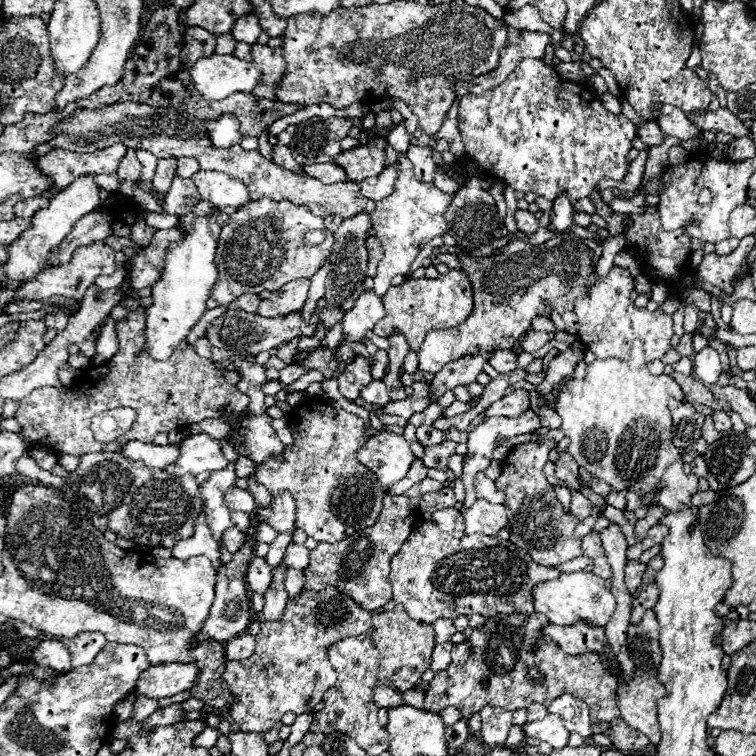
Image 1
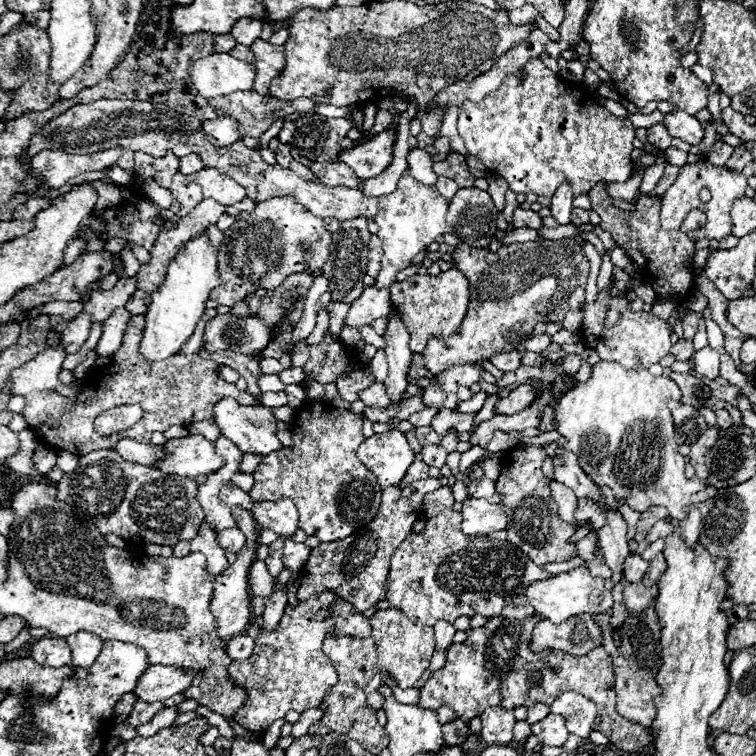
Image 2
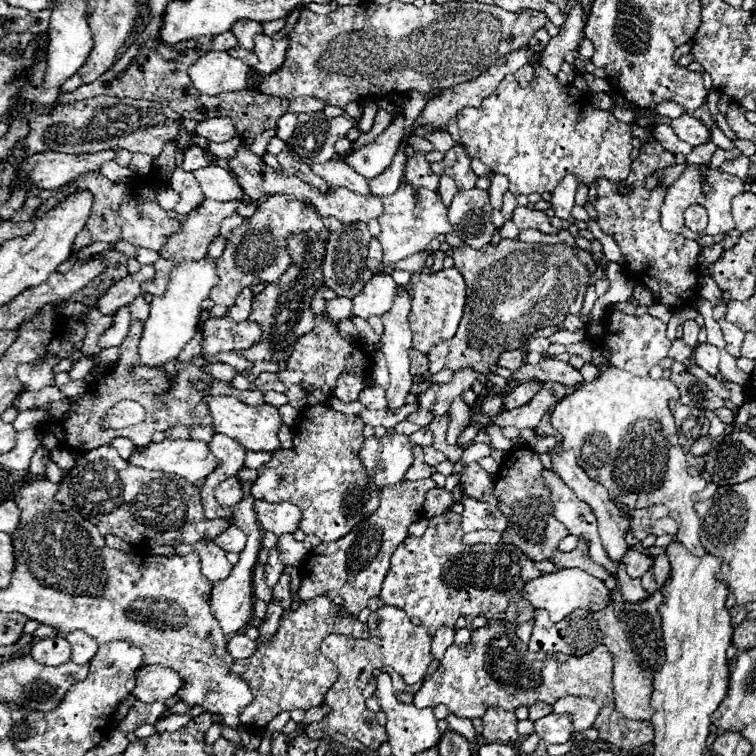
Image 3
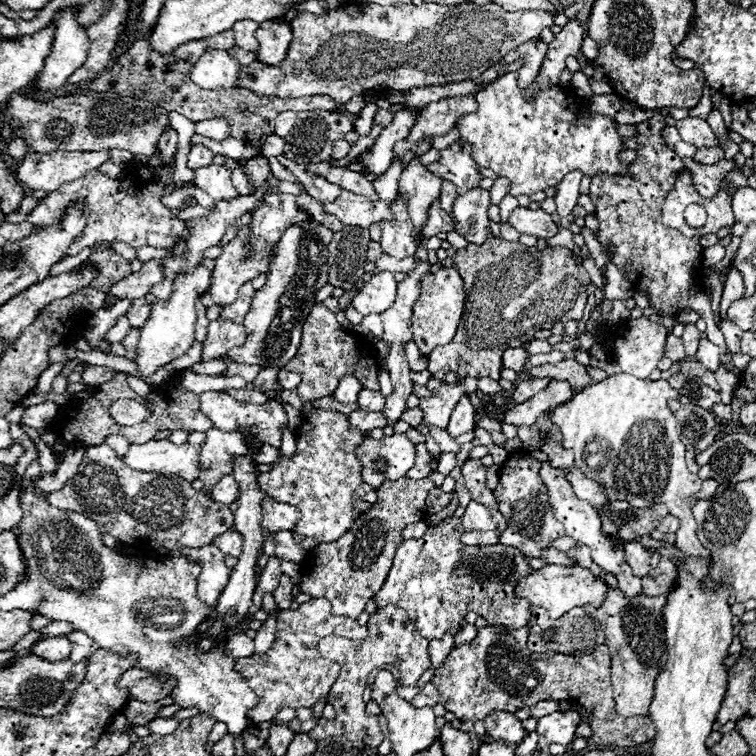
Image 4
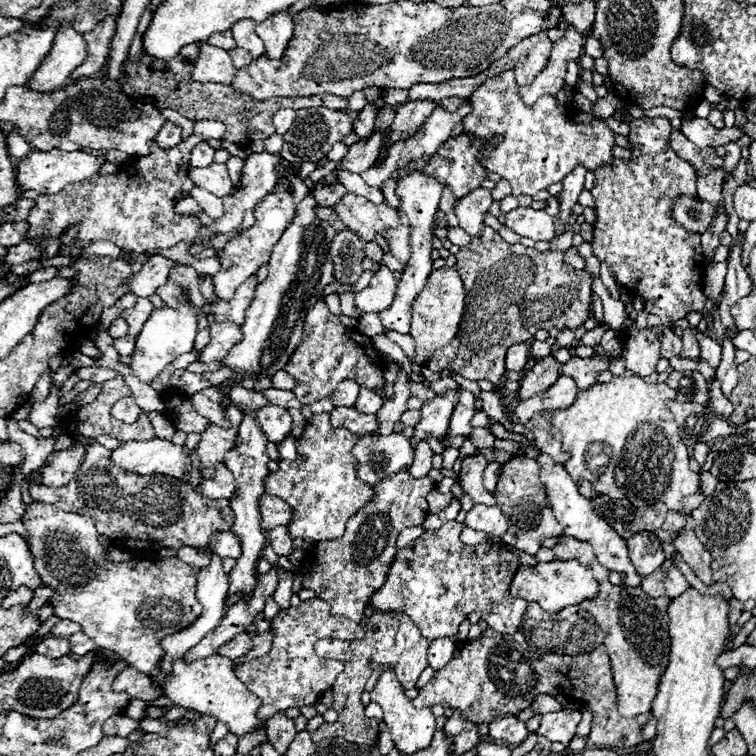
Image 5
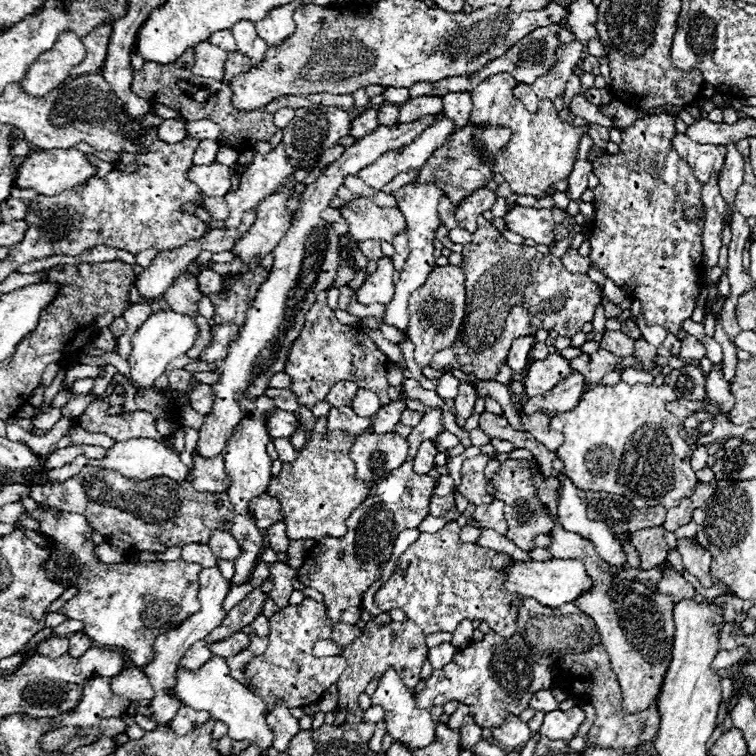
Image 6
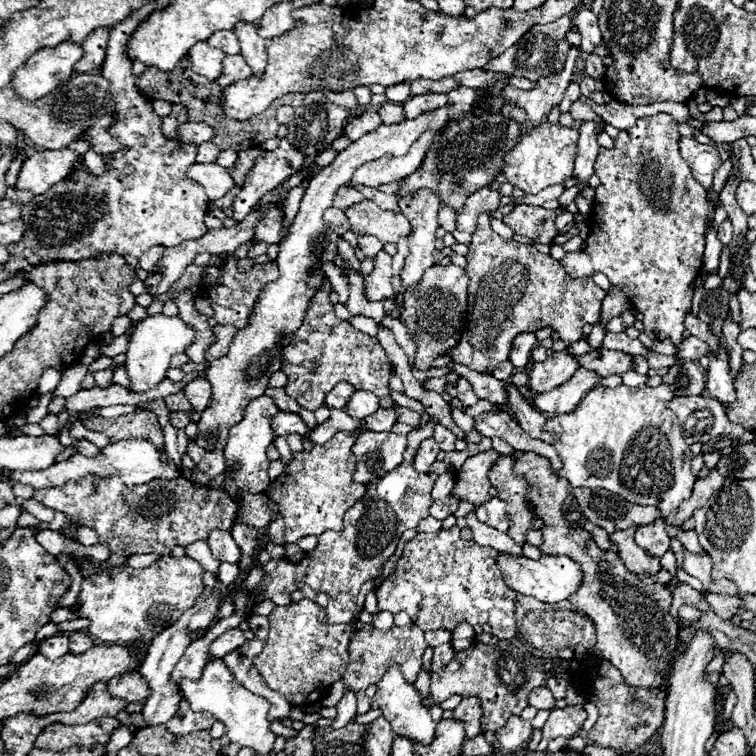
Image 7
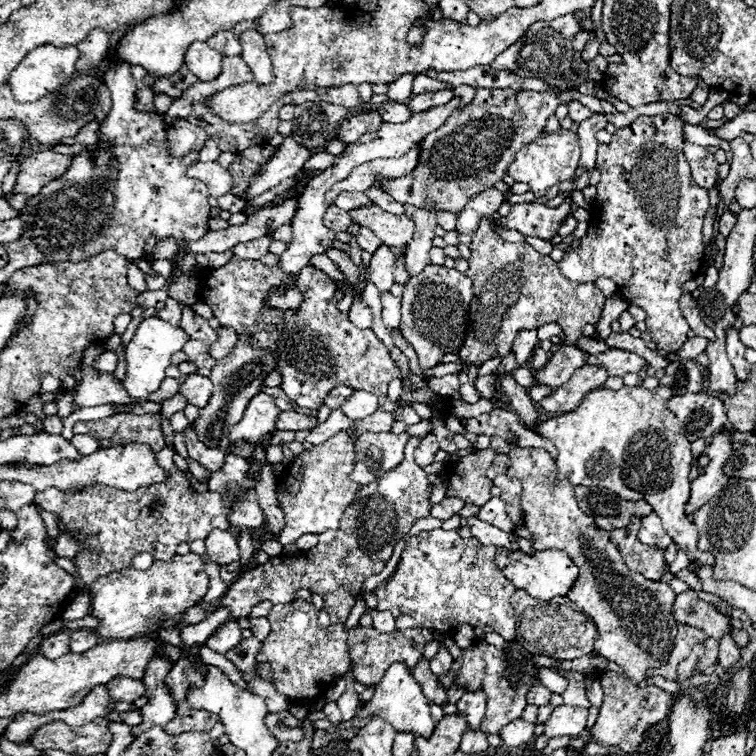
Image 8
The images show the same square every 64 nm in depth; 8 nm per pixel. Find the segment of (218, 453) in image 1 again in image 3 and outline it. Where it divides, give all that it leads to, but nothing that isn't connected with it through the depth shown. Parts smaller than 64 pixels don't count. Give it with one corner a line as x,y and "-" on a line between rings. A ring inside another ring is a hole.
188,438
188,440
170,440
150,442
142,448
142,452
132,454
130,464
142,466
148,470
172,472
190,482
206,478
212,470
216,470
216,456
210,454
208,444

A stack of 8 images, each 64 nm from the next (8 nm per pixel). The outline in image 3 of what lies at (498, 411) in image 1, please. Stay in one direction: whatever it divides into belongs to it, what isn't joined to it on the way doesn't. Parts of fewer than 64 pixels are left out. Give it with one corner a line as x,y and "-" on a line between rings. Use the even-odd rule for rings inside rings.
522,382
522,384
518,384
512,392
506,394
504,408
514,410
514,408
520,408
520,406
528,404
534,398
534,394
538,392
540,386
542,386
542,382

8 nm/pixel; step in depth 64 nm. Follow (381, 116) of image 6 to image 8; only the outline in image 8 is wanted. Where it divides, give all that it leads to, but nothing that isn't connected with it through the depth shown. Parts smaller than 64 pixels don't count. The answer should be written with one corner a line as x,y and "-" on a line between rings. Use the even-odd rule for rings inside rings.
384,102
384,104
380,104
378,106
378,114
382,116
384,122
390,122
390,124
406,122
412,116
408,106
400,104
400,102

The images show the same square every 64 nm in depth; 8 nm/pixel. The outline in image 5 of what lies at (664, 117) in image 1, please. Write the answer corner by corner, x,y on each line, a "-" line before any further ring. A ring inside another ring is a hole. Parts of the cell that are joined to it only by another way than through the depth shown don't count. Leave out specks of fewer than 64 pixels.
690,118
690,120
682,120
682,128
680,132
694,142
700,148
718,148
724,146
728,142
736,142
742,132
734,126
734,128
724,128
724,130
716,130
710,126
708,120
704,118

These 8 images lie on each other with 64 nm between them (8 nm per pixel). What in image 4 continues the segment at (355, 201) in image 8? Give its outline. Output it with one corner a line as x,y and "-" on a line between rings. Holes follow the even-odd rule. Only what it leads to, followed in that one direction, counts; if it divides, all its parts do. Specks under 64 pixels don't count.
284,154
278,156
278,162
280,162
282,166
286,166
286,168
296,176
296,180
308,190
308,194
310,194
312,198
316,198
320,204
324,204
324,202
334,202
334,200
338,198
338,194
340,194
342,188
336,186
336,184
326,182
326,180
320,178
320,176
314,176
312,172
306,170
304,164
296,164
296,162
288,160

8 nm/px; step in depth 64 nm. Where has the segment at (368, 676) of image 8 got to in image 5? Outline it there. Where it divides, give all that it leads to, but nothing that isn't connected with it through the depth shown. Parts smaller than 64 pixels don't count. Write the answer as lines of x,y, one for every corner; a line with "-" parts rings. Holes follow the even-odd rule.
396,610
378,612
368,618
366,624
366,638
364,640
338,640
338,638
322,638
314,646
316,654
322,658
332,658
344,663
344,670
338,674
334,686
332,686
332,708
338,712
338,720
331,724
324,722
319,728
310,732
314,742
320,742
324,738
336,738
342,736
348,742
356,744
376,744
378,742
378,720
366,718
364,704
360,702
360,694
364,692
364,684
372,670
388,664
392,670
396,670
400,684
406,688
416,688
418,676
428,666
426,652
428,652
428,640
420,634
420,630
410,622
408,616

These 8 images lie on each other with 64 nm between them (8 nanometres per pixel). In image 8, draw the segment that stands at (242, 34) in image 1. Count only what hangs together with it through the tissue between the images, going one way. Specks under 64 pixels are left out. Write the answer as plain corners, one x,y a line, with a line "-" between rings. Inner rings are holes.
246,30
246,34
240,36
240,42
242,42
242,58
250,66
254,74
254,82
270,84
272,82
272,62
266,52
262,34
258,34
256,30

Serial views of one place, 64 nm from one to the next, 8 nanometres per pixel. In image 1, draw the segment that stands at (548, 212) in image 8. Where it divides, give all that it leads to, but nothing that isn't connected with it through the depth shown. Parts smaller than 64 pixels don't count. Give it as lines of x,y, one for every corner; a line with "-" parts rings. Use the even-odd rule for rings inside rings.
516,210
516,224
518,224
518,230
524,234
534,234
538,230
538,220
528,210

